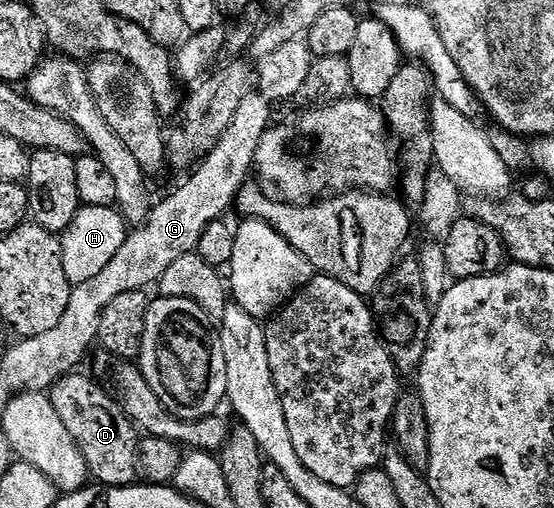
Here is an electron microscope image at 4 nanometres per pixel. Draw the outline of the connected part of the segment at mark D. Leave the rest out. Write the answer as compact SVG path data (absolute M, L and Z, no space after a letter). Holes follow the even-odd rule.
M69 374L50 389L52 405L70 430L70 438L82 450L89 477L105 488L131 488L141 475L139 470L138 432L120 407L119 399L88 376ZM112 395L112 396L111 396Z

